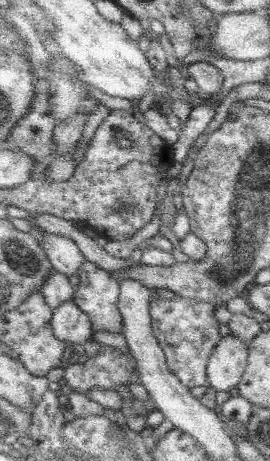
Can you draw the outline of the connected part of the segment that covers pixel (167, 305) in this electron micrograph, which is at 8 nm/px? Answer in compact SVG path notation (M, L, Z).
M177 297L174 300L154 299L151 304L152 327L155 338L164 349L168 359L169 368L183 381L185 386L209 386L210 379L207 374L207 367L215 347L222 341L219 332L219 322L215 318L217 307L209 302L202 302L191 298Z

